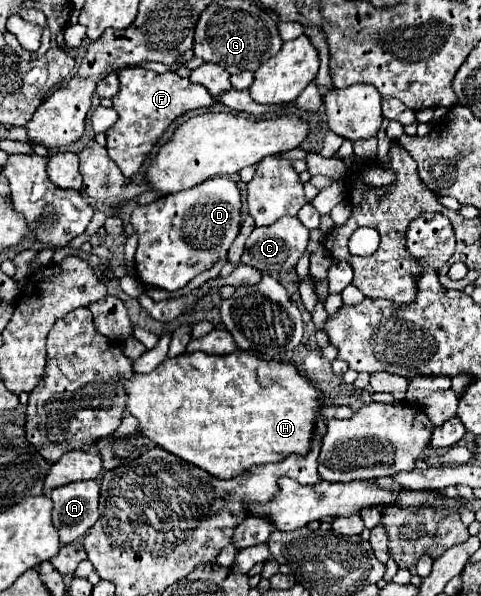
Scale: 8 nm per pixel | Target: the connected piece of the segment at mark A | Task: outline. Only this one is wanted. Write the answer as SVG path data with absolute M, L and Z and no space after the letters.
M72 482L70 486L62 486L46 492L54 502L54 526L60 530L60 542L68 544L76 538L84 536L90 526L98 520L98 498L100 498L100 482Z

